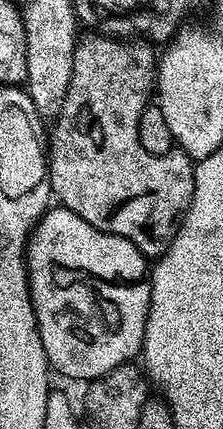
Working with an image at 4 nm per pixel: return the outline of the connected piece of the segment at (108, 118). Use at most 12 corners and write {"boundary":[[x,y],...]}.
{"boundary":[[88,33],[46,143],[59,206],[159,257],[194,160],[146,153],[158,55]]}

